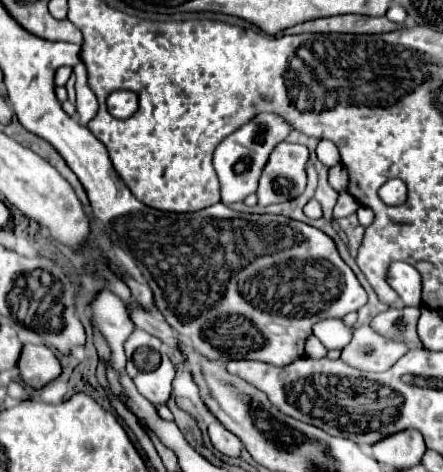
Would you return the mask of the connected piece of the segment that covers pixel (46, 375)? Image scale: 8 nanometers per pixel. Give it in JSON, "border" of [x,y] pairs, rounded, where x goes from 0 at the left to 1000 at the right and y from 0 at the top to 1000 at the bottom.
{"border":[[[54,729],[36,780],[45,784],[45,801],[54,805],[54,814],[77,826],[131,801],[140,788],[126,750],[99,729]]]}

